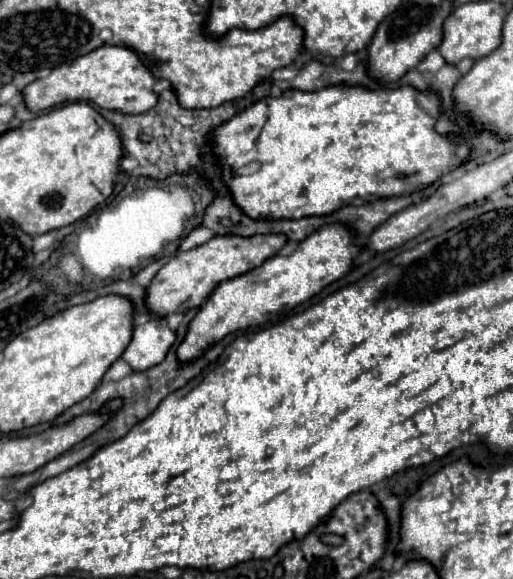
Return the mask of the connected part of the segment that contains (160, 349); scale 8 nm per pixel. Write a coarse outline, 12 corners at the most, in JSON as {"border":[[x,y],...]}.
{"border":[[166,317],[134,329],[122,359],[134,371],[164,361],[176,341]]}

